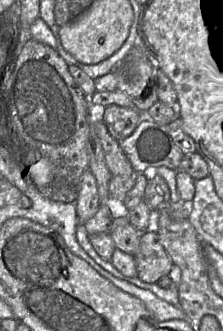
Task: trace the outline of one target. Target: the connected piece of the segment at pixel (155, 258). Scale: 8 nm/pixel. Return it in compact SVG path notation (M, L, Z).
M154 228L142 232L139 249L134 255L134 260L137 278L150 284L157 284L157 281L168 276L173 268L173 262Z

